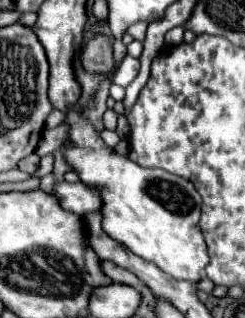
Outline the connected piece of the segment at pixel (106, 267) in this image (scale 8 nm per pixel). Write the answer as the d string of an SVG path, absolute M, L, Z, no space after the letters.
M101 261L101 271L115 283L125 283L125 285L131 285L131 287L139 285L139 279L131 271L127 271L127 269L111 263L111 261Z

